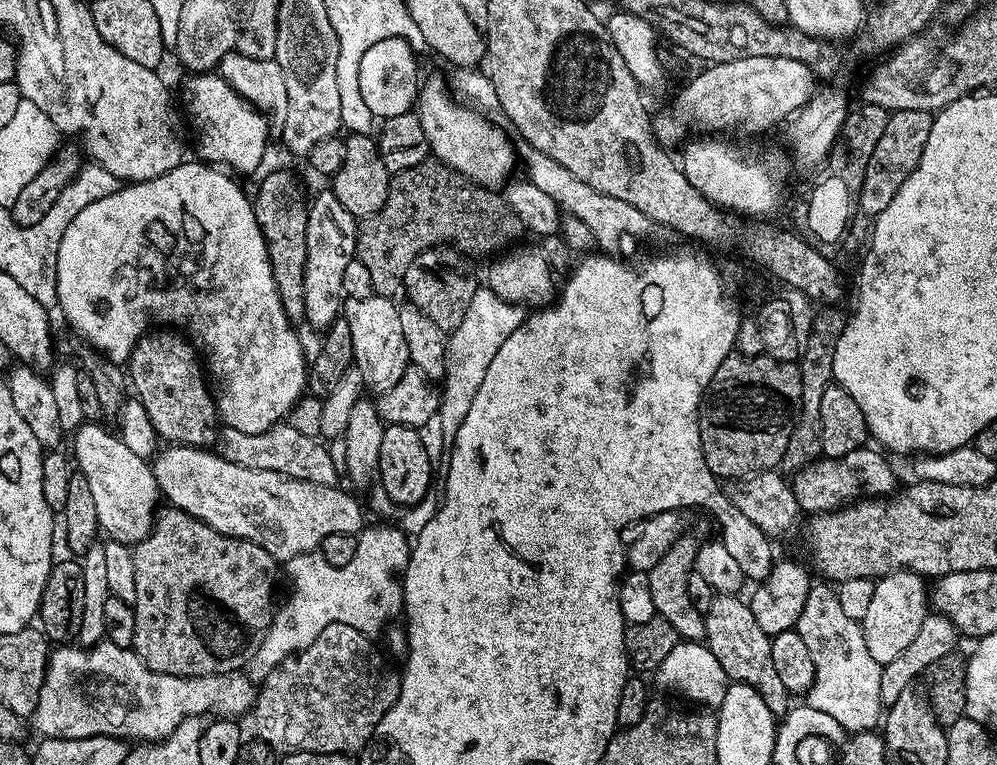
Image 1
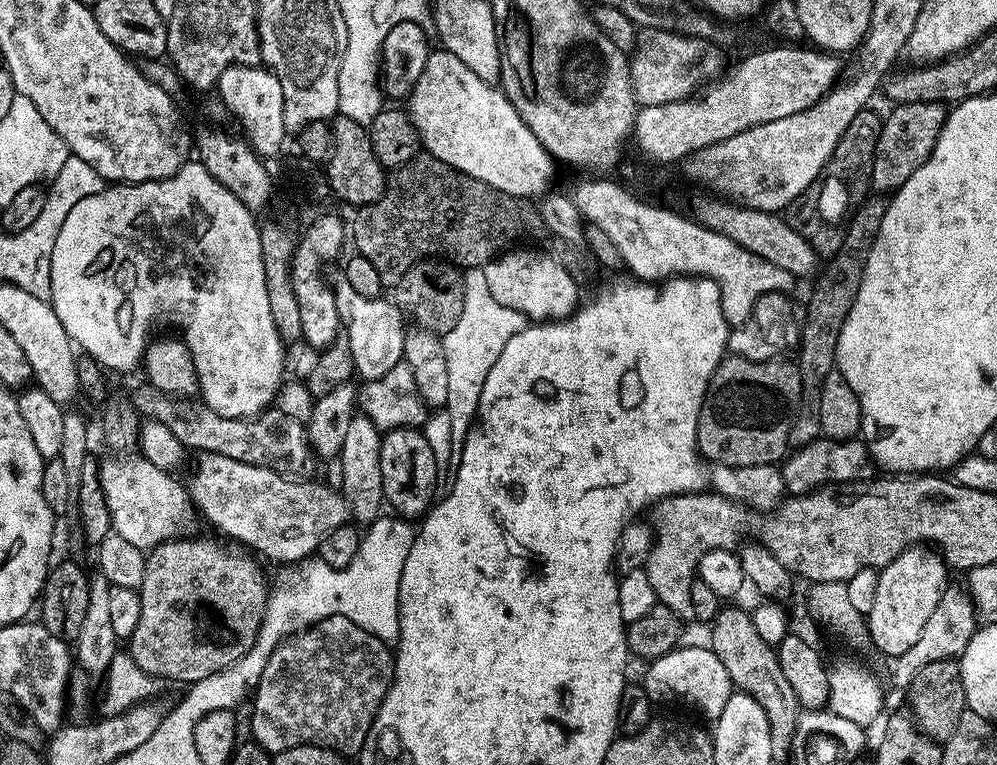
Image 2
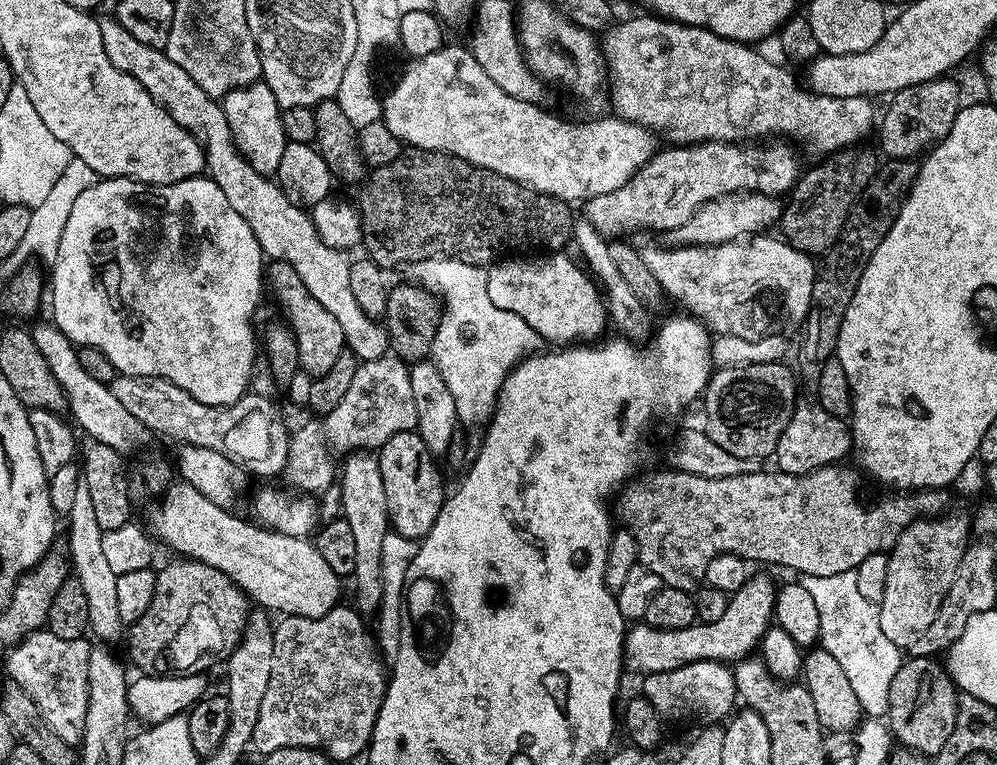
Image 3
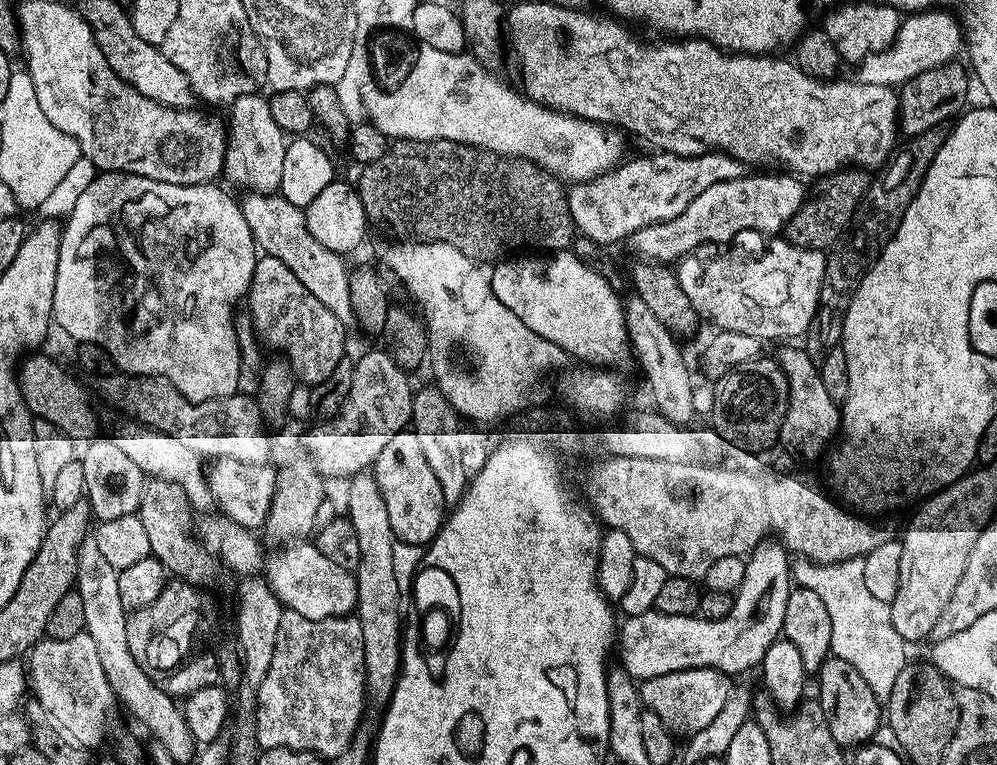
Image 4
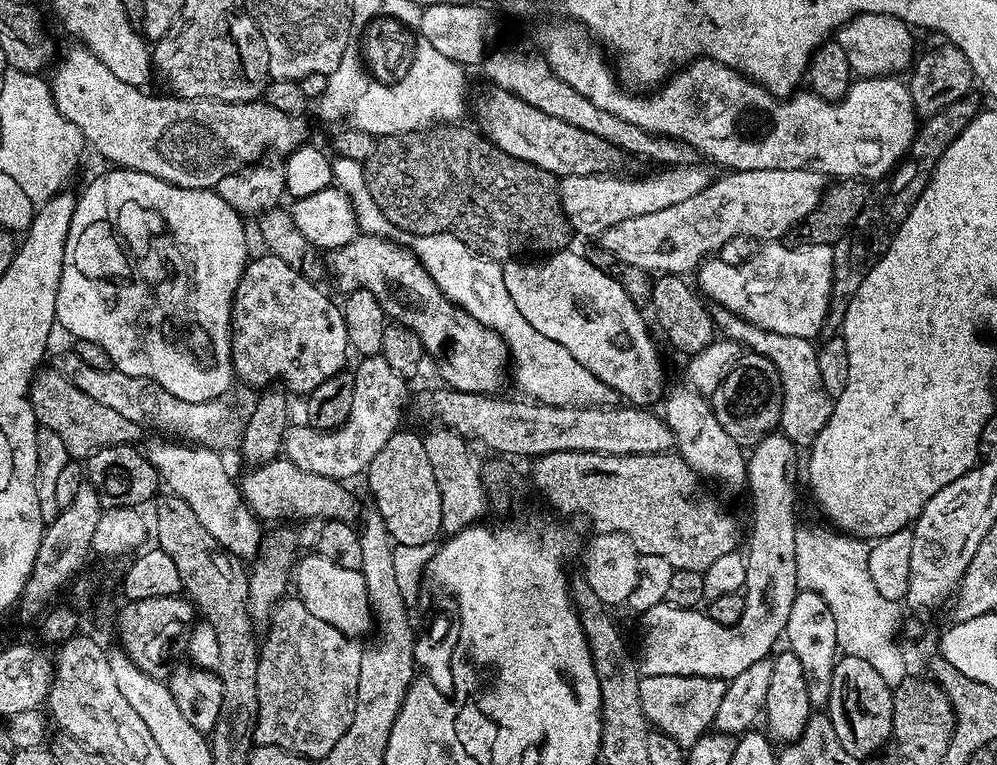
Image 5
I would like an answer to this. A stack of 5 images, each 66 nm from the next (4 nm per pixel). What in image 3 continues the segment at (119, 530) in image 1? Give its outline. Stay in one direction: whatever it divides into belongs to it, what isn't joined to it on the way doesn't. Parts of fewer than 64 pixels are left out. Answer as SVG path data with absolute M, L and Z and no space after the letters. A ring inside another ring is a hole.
M173 482L168 485L166 491L163 493L160 505L152 512L152 528L151 531L154 533L155 539L160 540L164 544L169 544L170 547L176 551L184 558L191 558L193 560L200 560L203 564L209 564L214 566L214 570L222 570L222 574L226 574L231 580L233 580L236 585L244 589L245 593L249 597L254 598L256 596L255 603L259 605L261 609L267 609L269 613L283 614L284 616L305 616L306 618L319 618L319 616L325 616L331 608L337 607L341 603L340 600L340 584L342 584L341 577L336 575L334 570L330 570L330 566L326 566L326 561L322 559L322 554L318 554L315 543L311 539L305 538L303 536L287 536L281 532L271 531L263 526L257 526L251 519L243 520L240 516L235 516L237 513L235 511L219 508L214 506L214 502L210 502L210 498L206 498L198 490L194 490L194 486L185 484L183 482Z

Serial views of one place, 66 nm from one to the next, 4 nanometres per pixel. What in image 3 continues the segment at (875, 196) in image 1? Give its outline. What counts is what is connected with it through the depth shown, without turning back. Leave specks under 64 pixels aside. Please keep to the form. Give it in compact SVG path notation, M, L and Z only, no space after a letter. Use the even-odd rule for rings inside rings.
M952 78L927 80L915 84L895 93L887 101L889 104L884 112L884 121L881 124L879 121L878 124L881 153L884 151L892 160L911 160L927 153L944 139L962 107L960 88L948 79Z

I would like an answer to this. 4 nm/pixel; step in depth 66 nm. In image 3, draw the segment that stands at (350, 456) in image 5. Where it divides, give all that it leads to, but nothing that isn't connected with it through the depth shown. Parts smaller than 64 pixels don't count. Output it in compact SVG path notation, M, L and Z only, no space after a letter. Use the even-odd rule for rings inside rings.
M383 356L356 365L354 382L346 390L346 398L323 417L325 438L337 453L351 454L357 450L379 450L394 434L411 432L418 422L414 393L410 387L409 365L400 357Z

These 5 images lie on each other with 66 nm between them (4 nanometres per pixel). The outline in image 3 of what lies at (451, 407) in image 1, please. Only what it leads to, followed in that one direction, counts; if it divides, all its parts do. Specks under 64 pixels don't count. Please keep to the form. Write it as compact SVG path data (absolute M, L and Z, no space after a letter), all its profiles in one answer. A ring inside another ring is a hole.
M431 256L429 260L417 260L411 265L411 279L443 301L440 314L440 325L434 334L434 342L430 359L438 366L438 372L446 381L450 395L454 398L454 410L461 429L483 429L496 410L496 395L504 384L509 372L524 359L541 347L540 335L518 314L510 314L510 310L502 310L490 302L490 294L486 290L487 271L481 265L467 264L455 260L453 256Z

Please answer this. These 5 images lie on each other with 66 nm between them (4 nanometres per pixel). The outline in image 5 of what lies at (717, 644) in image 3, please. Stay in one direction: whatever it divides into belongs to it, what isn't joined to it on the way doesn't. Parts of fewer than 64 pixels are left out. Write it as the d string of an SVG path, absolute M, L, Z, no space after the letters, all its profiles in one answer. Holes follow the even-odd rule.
M771 432L757 443L749 455L746 485L752 494L752 526L745 560L746 582L743 595L744 613L738 622L728 627L720 626L699 609L670 607L665 602L652 606L641 613L640 646L636 649L636 661L643 677L694 676L714 677L729 681L743 670L760 660L767 659L774 644L783 637L794 598L799 592L796 578L796 536L799 532L794 506L796 494L794 484L798 472L796 466L797 447L781 432Z

